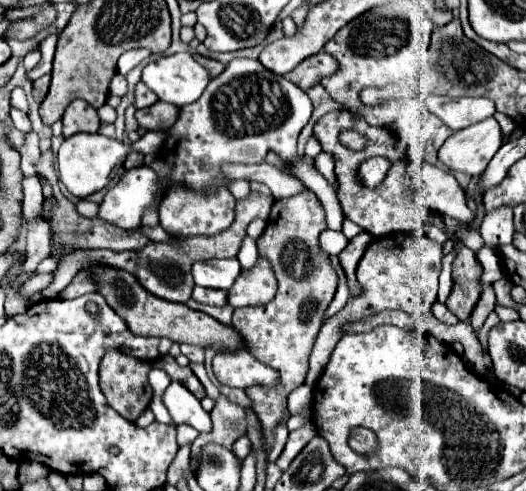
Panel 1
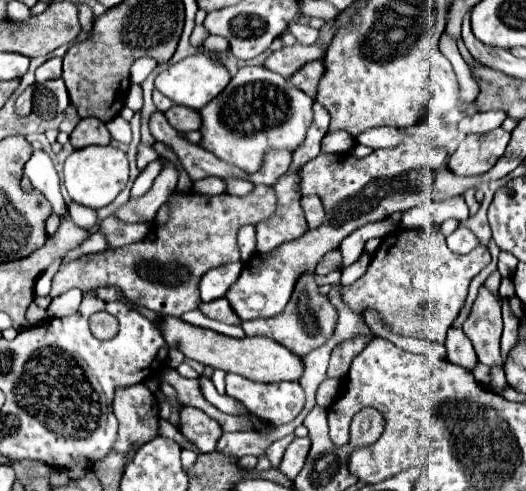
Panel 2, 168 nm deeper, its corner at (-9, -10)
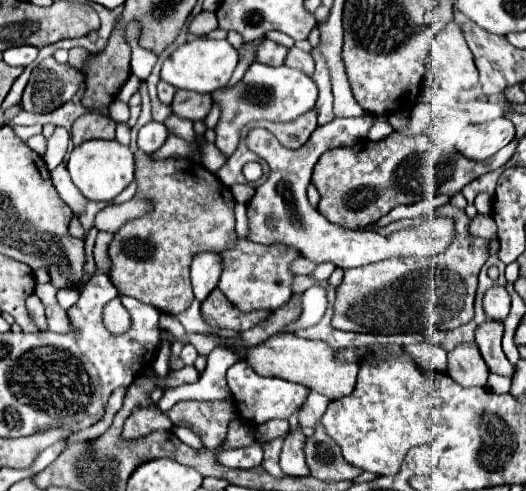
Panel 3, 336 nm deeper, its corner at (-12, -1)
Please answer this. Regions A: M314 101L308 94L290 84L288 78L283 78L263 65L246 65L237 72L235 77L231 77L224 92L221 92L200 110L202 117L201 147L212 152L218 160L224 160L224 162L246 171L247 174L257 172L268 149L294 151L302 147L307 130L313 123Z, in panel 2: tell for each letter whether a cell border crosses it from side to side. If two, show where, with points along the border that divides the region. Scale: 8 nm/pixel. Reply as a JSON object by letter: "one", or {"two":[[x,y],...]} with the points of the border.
{"A":"one"}

